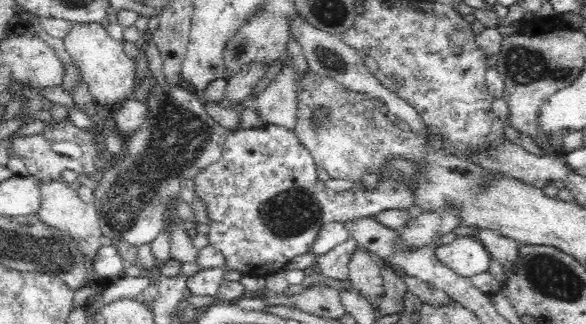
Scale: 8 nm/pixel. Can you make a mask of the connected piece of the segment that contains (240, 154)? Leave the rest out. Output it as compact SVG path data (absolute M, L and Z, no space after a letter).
M262 124L229 132L221 160L199 170L193 179L194 197L207 206L210 246L223 254L225 266L195 272L187 280L187 288L195 296L215 296L226 272L266 278L284 269L295 256L311 251L319 230L329 222L345 224L387 210L415 209L414 174L425 165L389 158L374 189L361 185L333 194L317 177L315 159L293 129Z

